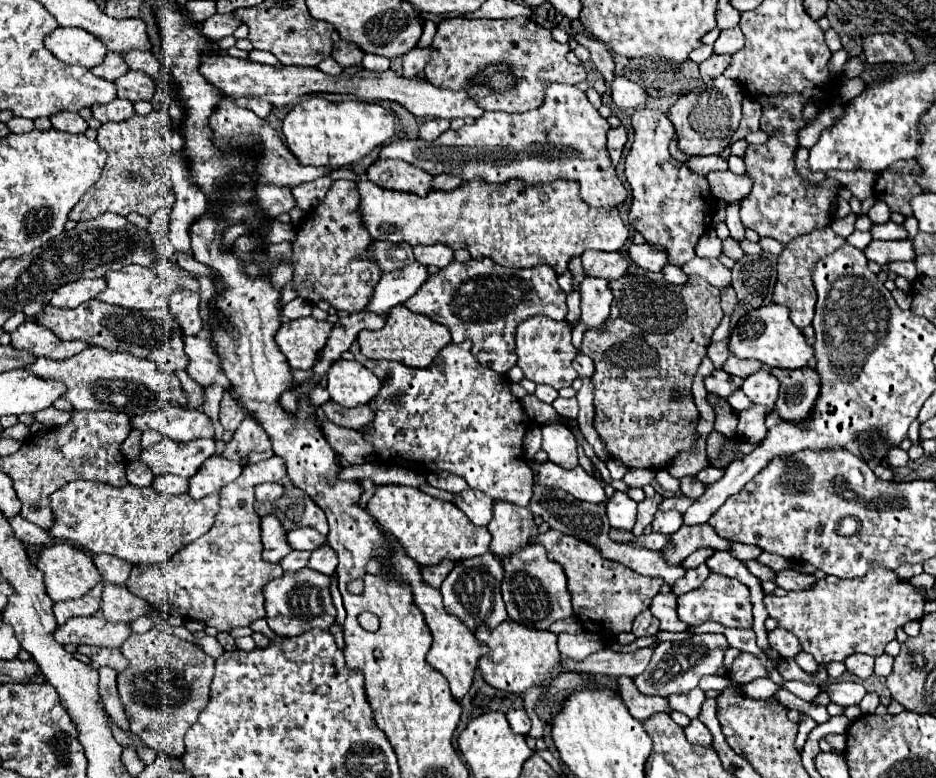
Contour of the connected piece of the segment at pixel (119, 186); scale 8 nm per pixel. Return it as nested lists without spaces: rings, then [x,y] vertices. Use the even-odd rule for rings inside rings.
[[[152,110],[148,116],[134,114],[132,118],[120,122],[120,124],[116,124],[116,122],[102,124],[98,128],[98,144],[108,154],[106,166],[104,166],[104,170],[100,174],[100,180],[82,196],[82,200],[72,208],[68,218],[74,220],[74,222],[80,222],[80,220],[96,218],[96,216],[100,216],[104,212],[114,212],[114,214],[120,214],[120,216],[128,216],[130,212],[138,212],[138,214],[148,218],[158,208],[172,206],[174,204],[174,190],[170,188],[170,178],[166,174],[166,166],[160,160],[162,154],[170,154],[172,152],[172,146],[170,146],[172,134],[174,134],[174,130],[172,130],[172,122],[170,122],[170,116],[168,116],[168,110]]]

